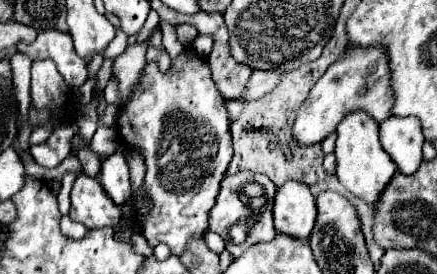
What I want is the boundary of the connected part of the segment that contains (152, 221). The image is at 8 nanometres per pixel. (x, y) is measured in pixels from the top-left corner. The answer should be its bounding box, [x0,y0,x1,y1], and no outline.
[119,54,233,256]

